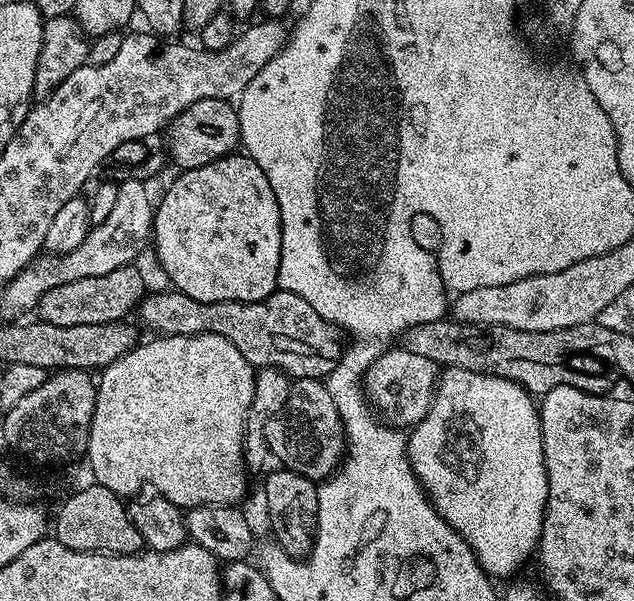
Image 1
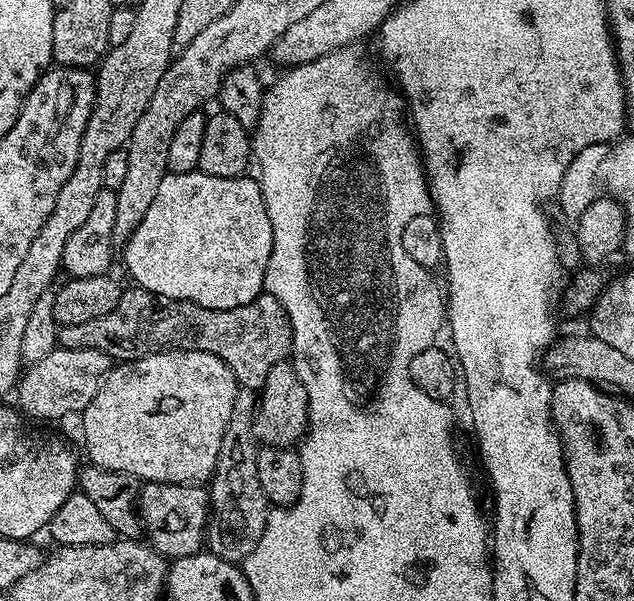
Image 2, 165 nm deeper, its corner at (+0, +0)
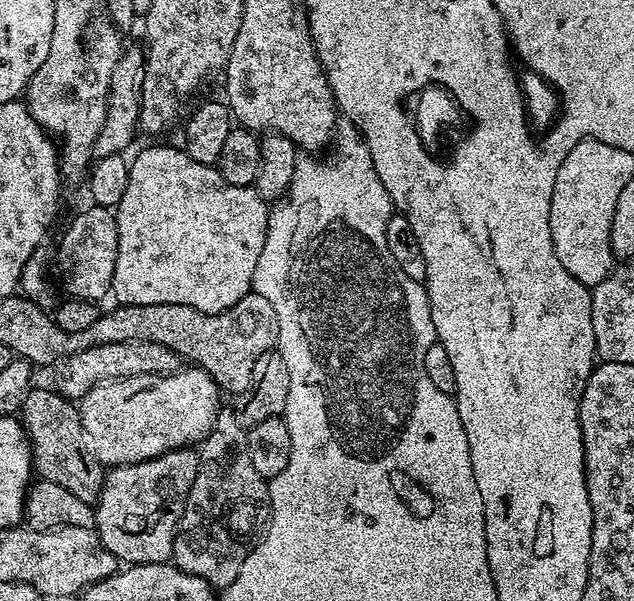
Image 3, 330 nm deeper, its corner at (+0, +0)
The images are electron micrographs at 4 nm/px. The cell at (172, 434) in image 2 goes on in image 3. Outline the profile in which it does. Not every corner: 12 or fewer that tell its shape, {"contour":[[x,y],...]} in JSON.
{"contour":[[206,369],[131,376],[79,401],[105,466],[199,445],[222,401]]}

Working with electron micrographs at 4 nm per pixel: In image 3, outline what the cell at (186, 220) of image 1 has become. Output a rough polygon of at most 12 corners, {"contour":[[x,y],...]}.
{"contour":[[144,148],[111,295],[221,312],[252,291],[269,201]]}

